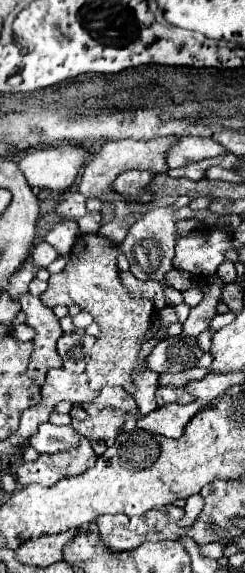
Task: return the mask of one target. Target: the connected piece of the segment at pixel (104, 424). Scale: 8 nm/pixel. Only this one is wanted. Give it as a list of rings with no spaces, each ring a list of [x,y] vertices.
[[[81,406],[71,408],[71,426],[89,438],[97,456],[101,456],[117,438],[125,424],[125,414],[113,408],[105,408],[99,414],[87,414]]]

